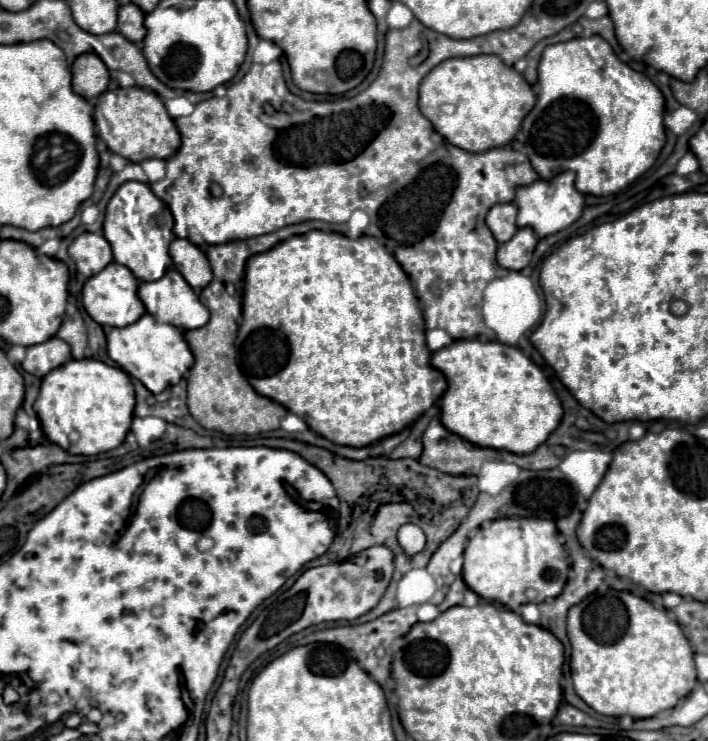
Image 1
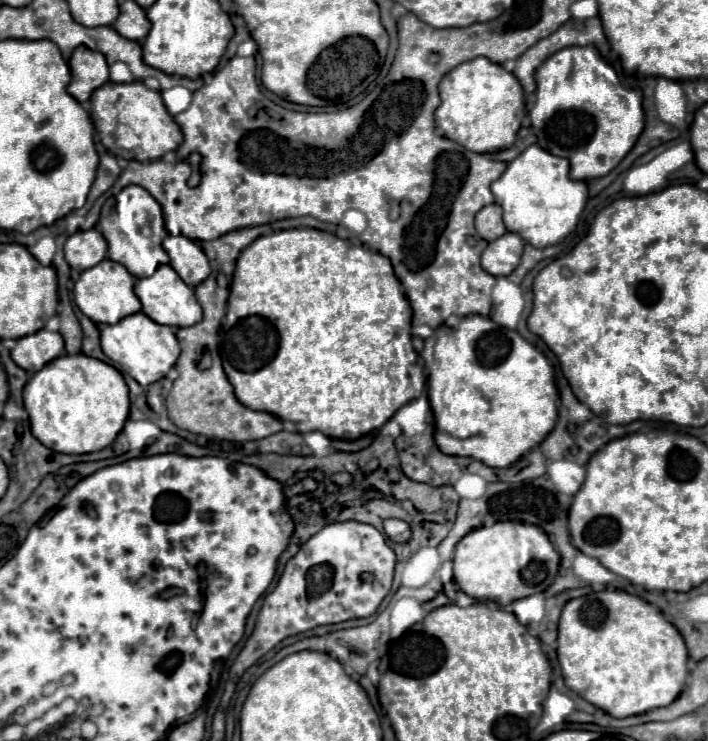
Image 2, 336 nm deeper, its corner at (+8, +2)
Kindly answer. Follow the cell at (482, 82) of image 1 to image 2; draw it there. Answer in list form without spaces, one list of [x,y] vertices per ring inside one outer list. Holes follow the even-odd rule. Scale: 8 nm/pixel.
[[[486,57],[464,61],[446,73],[440,81],[440,99],[442,103],[434,113],[438,129],[474,153],[494,153],[512,147],[520,123],[526,117],[524,91],[518,79]]]

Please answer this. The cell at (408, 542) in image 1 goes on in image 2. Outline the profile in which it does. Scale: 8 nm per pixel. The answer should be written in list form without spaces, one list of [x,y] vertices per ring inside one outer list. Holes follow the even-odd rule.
[[[386,519],[384,531],[386,531],[386,537],[394,543],[406,543],[410,539],[410,525],[400,519]]]

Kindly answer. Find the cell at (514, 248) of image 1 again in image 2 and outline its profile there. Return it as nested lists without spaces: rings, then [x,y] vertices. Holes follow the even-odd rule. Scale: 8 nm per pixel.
[[[506,233],[496,241],[490,241],[482,253],[482,267],[494,277],[510,275],[522,257],[524,239],[514,233]]]

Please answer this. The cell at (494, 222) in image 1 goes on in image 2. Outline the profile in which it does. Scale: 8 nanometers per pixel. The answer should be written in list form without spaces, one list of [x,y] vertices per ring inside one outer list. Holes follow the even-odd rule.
[[[492,203],[480,209],[476,215],[476,231],[486,241],[494,241],[502,237],[506,233],[506,227],[502,223],[502,207]]]

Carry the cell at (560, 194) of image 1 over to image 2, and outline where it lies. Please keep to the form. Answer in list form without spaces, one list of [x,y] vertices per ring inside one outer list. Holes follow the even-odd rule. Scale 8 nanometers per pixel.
[[[530,145],[510,161],[506,171],[492,183],[496,203],[504,211],[506,229],[518,233],[534,247],[554,245],[574,231],[588,199],[588,187],[584,181],[572,181],[568,169],[568,159],[554,157],[538,145]]]

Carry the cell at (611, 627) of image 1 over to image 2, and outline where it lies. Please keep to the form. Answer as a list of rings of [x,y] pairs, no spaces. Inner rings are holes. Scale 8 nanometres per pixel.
[[[624,591],[590,593],[566,603],[558,627],[558,663],[568,689],[618,719],[670,705],[688,675],[688,651],[680,631],[648,601]]]

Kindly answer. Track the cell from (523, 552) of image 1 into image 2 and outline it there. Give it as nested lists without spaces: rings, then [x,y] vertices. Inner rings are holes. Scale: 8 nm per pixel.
[[[498,521],[462,537],[454,553],[454,583],[466,595],[480,601],[494,601],[500,607],[516,599],[544,593],[554,581],[560,555],[539,526],[523,521]]]

